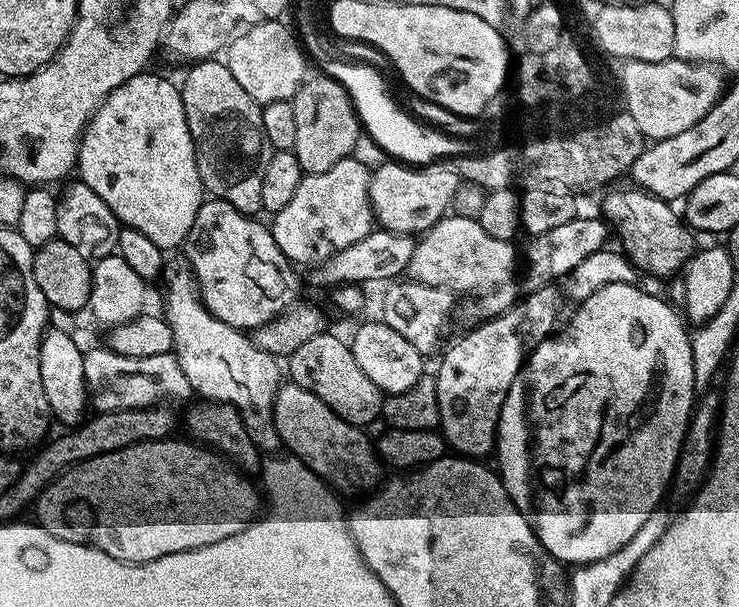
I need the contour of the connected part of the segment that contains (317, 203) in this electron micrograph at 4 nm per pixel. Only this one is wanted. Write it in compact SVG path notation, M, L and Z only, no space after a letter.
M349 158L338 162L338 166L330 166L326 174L305 175L304 180L298 186L294 198L290 198L287 206L282 206L280 212L275 213L270 227L274 234L274 242L278 242L278 250L293 265L308 264L315 266L324 260L329 260L338 250L346 250L346 246L354 246L354 242L362 242L366 234L374 230L374 217L372 214L372 203L368 197L368 177L370 168L367 168L357 158Z

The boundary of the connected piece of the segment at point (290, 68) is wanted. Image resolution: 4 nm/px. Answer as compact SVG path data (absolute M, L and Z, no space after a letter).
M271 20L262 26L254 26L242 38L234 38L232 45L226 50L226 63L238 78L238 83L250 98L263 106L270 102L291 100L310 75L305 49L301 41L280 20Z

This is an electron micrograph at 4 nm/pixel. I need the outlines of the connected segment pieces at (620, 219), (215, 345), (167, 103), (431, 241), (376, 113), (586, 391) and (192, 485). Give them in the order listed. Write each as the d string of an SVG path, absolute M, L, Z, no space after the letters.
M613 187L613 192L603 193L604 201L600 208L603 219L620 235L619 247L628 261L641 273L649 272L652 276L672 276L683 273L685 264L698 251L697 233L693 232L678 215L671 203L659 200L641 188Z
M165 263L164 309L162 315L172 331L172 342L178 365L197 397L218 404L233 404L246 426L246 434L264 454L281 451L280 435L274 426L274 402L282 383L282 364L256 344L251 335L231 328L226 322L214 318L200 299L200 287L187 263Z
M152 70L142 71L122 82L122 86L115 88L103 100L80 138L76 168L79 179L106 202L121 225L146 234L154 246L169 250L181 243L181 247L192 236L194 218L206 199L206 193L198 174L196 147L190 138L190 126L186 122L180 89L166 77L155 76Z
M449 214L434 222L434 226L427 228L417 239L406 276L419 284L445 288L453 294L491 292L513 279L516 256L518 260L516 246L513 241L486 234L475 216Z
M328 64L322 68L323 75L332 76L350 94L356 115L365 133L368 132L389 152L389 157L400 162L432 162L437 158L465 155L465 141L455 135L443 136L432 128L423 128L412 116L407 116L392 101L384 80L368 64Z
M636 284L602 286L602 290L590 294L590 298L579 301L577 308L580 309L573 314L572 321L564 329L561 327L534 349L520 369L518 378L514 378L514 386L510 386L506 394L506 402L502 406L502 414L496 427L494 457L500 463L498 475L516 509L524 515L526 522L530 522L545 552L565 566L598 562L598 558L614 554L614 550L620 549L646 523L646 518L650 518L654 509L661 507L663 500L660 499L669 491L680 447L688 429L688 419L692 416L698 393L694 382L692 337L689 329L684 329L685 321L681 313L677 309L676 313L671 308L673 305L667 299L664 300L643 292Z
M176 439L144 440L141 444L126 446L122 450L114 450L110 454L102 454L98 458L90 458L86 462L76 464L68 471L63 472L61 476L57 476L52 483L47 484L40 491L40 496L34 505L34 513L36 512L37 516L35 519L40 527L66 542L87 544L88 547L102 550L106 554L110 554L110 558L118 558L127 564L145 564L151 560L162 558L166 554L178 554L186 550L210 546L214 542L222 542L222 538L230 538L230 534L238 534L247 524L251 524L253 520L257 519L258 513L261 511L261 509L259 510L260 500L262 504L261 493L260 496L256 493L255 486L244 477L247 475L239 467L233 466L219 452L207 446L197 446L187 439L184 439L185 441Z

